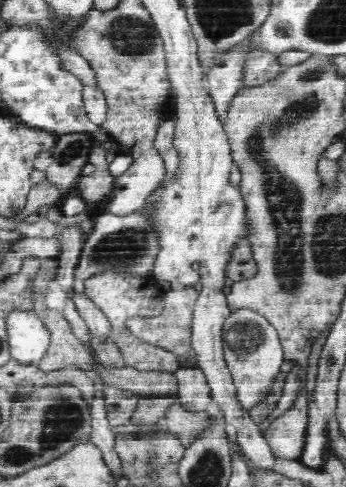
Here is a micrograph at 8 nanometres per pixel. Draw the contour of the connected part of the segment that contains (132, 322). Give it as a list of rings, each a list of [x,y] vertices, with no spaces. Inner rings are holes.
[[[185,282],[185,287],[181,289],[164,291],[165,306],[160,315],[154,317],[134,316],[127,319],[126,325],[136,337],[145,342],[173,351],[178,356],[179,367],[199,367],[196,352],[190,346],[190,325],[192,325],[193,309],[198,298],[199,292],[193,288],[192,283]]]

